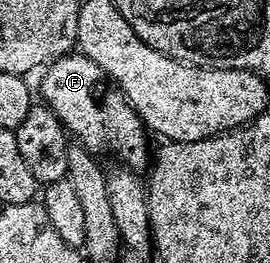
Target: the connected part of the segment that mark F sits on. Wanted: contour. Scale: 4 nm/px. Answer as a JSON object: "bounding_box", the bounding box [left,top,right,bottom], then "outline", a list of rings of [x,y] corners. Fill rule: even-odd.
{"bounding_box":[39,52,149,172],"outline":[[[72,52],[64,58],[55,59],[42,74],[43,79],[39,82],[39,90],[43,93],[42,101],[58,116],[64,130],[73,136],[74,141],[93,155],[112,154],[115,160],[135,172],[141,171],[143,165],[143,169],[148,165],[149,134],[143,121],[136,116],[126,98],[116,97],[115,106],[107,106],[106,100],[99,98],[101,71],[97,64],[93,64],[93,60],[86,58],[82,52]]]}

